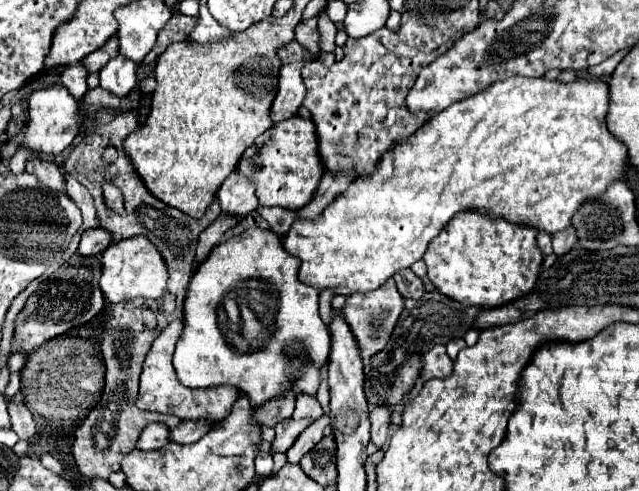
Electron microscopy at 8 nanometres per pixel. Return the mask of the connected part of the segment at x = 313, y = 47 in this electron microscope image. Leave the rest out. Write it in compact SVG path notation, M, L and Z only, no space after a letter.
M311 17L307 21L301 21L295 27L295 41L311 55L311 57L319 57L321 49L319 49L319 31L317 31L317 17Z

